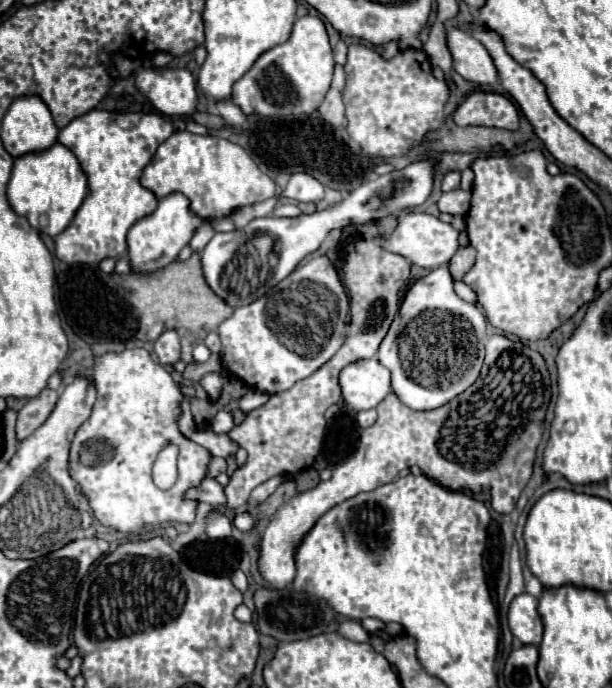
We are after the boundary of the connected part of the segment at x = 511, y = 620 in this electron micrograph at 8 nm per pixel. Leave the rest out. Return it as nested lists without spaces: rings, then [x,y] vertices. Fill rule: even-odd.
[[[528,593],[518,595],[508,609],[508,625],[514,637],[520,639],[520,643],[540,645],[542,621],[538,615],[538,599]]]

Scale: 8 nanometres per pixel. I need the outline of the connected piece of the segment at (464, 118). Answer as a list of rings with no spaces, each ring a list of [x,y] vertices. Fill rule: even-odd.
[[[474,91],[454,111],[454,121],[460,125],[490,125],[500,129],[518,129],[518,109],[514,103],[494,91]]]

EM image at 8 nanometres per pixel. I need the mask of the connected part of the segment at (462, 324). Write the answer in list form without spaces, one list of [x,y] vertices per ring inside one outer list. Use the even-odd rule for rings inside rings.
[[[442,265],[410,285],[388,335],[380,343],[378,361],[390,369],[392,391],[404,405],[416,411],[436,409],[476,381],[484,361],[484,339],[484,313],[454,293],[448,265]]]

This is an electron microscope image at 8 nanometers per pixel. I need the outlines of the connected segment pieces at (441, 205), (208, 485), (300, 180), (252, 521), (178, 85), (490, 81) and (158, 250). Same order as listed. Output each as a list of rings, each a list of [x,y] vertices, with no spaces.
[[[454,189],[448,193],[442,193],[438,199],[438,209],[440,213],[450,213],[450,215],[464,215],[470,205],[470,191]]]
[[[204,479],[200,483],[200,487],[190,487],[190,491],[186,491],[186,499],[204,501],[204,503],[212,503],[212,505],[224,505],[226,503],[224,487],[218,485],[214,479]]]
[[[294,173],[282,191],[282,197],[296,199],[300,203],[318,203],[324,197],[324,185],[308,173]]]
[[[242,511],[242,513],[238,513],[236,517],[234,517],[234,527],[236,529],[240,529],[242,533],[250,533],[250,531],[254,531],[256,529],[256,525],[258,525],[258,519],[254,517],[254,513],[250,513],[250,511]]]
[[[140,69],[136,75],[136,85],[148,95],[152,105],[164,115],[192,115],[198,105],[198,89],[192,73],[188,69],[164,69],[162,73],[154,69]]]
[[[450,29],[448,47],[454,59],[454,71],[460,73],[460,77],[476,85],[494,85],[498,81],[498,71],[490,53],[470,33]]]
[[[172,193],[158,201],[158,207],[152,215],[140,219],[128,231],[128,263],[134,273],[150,275],[150,271],[160,271],[172,261],[176,261],[180,249],[188,245],[192,233],[202,225],[202,219],[188,211],[188,199],[180,193]]]

